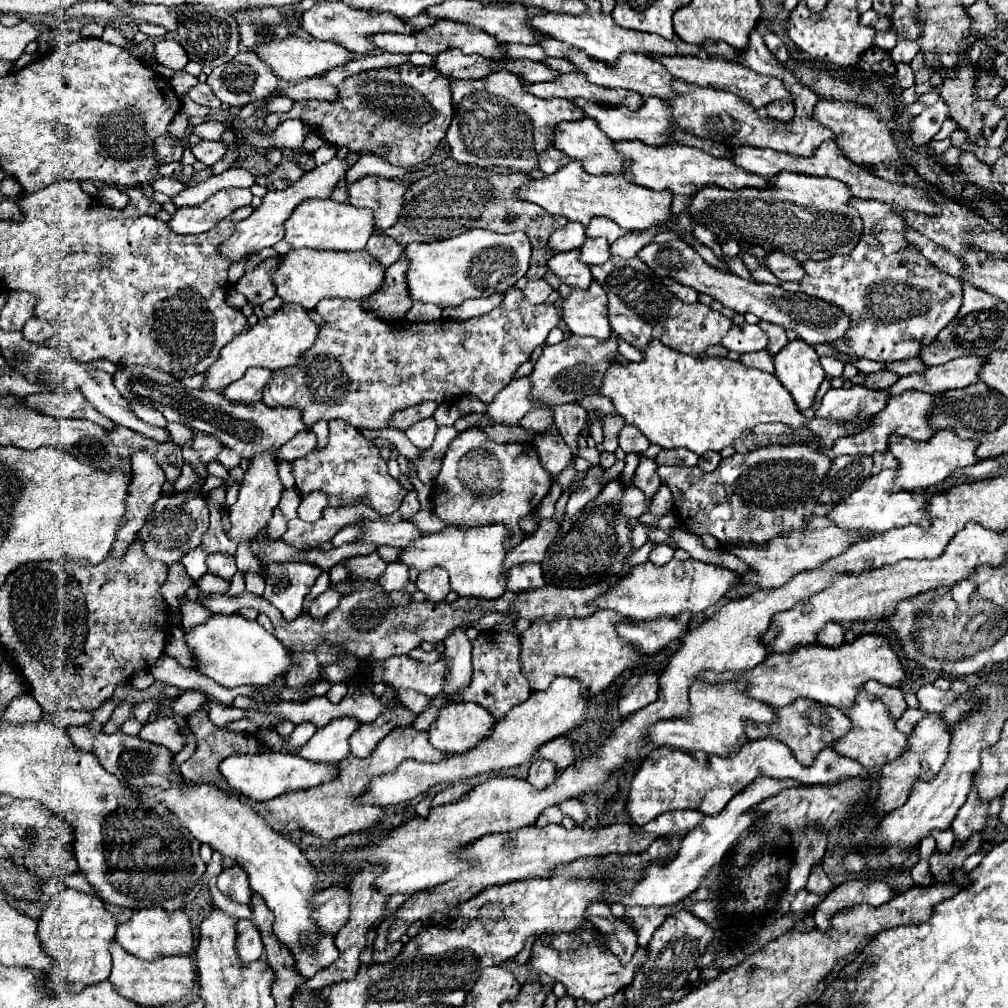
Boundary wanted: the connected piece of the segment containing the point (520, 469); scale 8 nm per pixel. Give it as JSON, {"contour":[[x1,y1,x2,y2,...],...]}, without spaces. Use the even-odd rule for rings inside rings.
{"contour":[[470,427,448,445,436,483,440,497,434,499,434,513,444,523,466,527,504,523,512,531,506,549,512,549,522,541,518,519,538,509,554,477,540,467,532,443,494,443,482,429]]}

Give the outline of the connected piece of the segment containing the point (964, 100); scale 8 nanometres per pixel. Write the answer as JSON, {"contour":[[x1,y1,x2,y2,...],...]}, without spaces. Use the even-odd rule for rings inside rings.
{"contour":[[962,65,950,77,944,77,942,83,942,99,950,105,950,117,970,133,972,141,984,133,984,119,974,107,978,101,978,95,974,95,974,75,974,65]]}

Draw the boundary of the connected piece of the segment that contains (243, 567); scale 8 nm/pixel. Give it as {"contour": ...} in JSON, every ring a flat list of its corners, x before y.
{"contour":[[240,543,238,545,238,549,236,549,236,565,238,565,238,571,254,571,254,573,260,571,258,561,250,551,250,543]]}

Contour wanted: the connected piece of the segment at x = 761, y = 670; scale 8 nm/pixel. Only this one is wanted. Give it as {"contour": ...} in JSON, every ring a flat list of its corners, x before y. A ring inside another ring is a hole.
{"contour":[[862,635,852,643,844,643,836,649,832,647,800,647,796,653,778,653,768,655,758,667,744,673,704,673,704,681,708,683,724,683,744,679,750,683,748,695,758,701,770,703,772,707,786,707,794,699,806,697,824,705,834,705,838,709,850,709,856,701,856,695,864,687,866,681,876,679,888,687,900,687,906,679,906,667,902,665,898,653,890,645,886,635]]}

